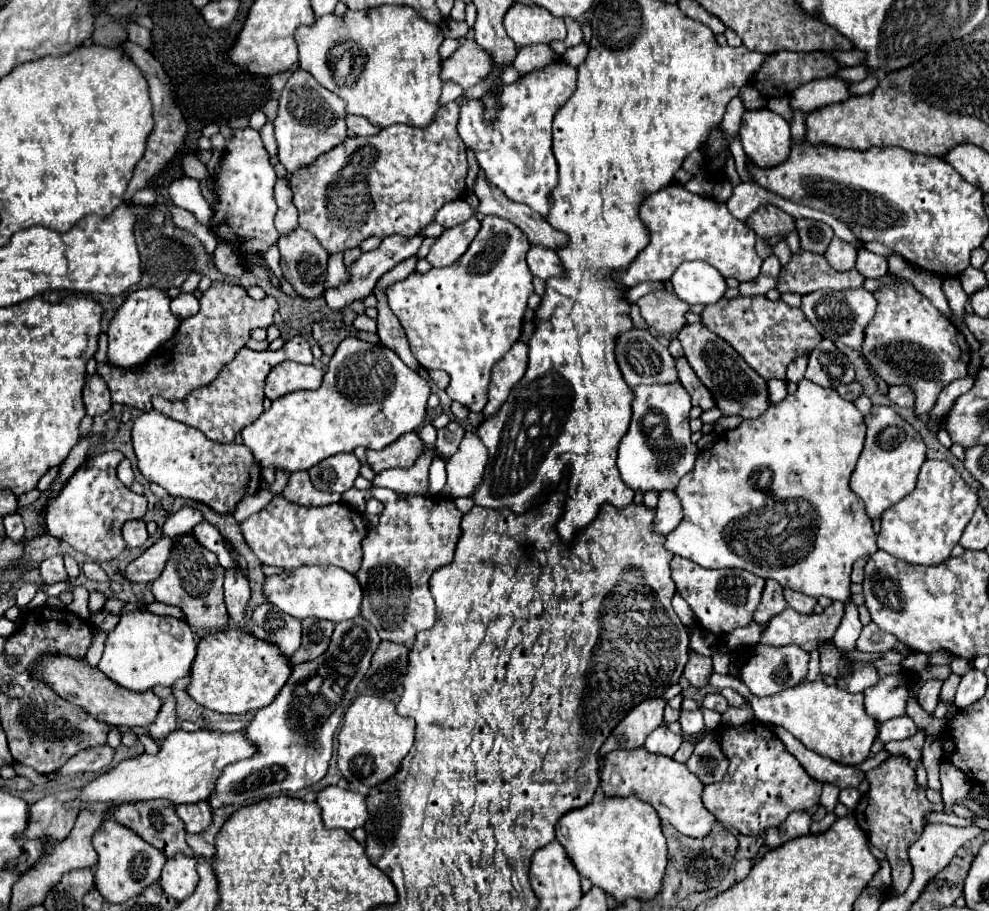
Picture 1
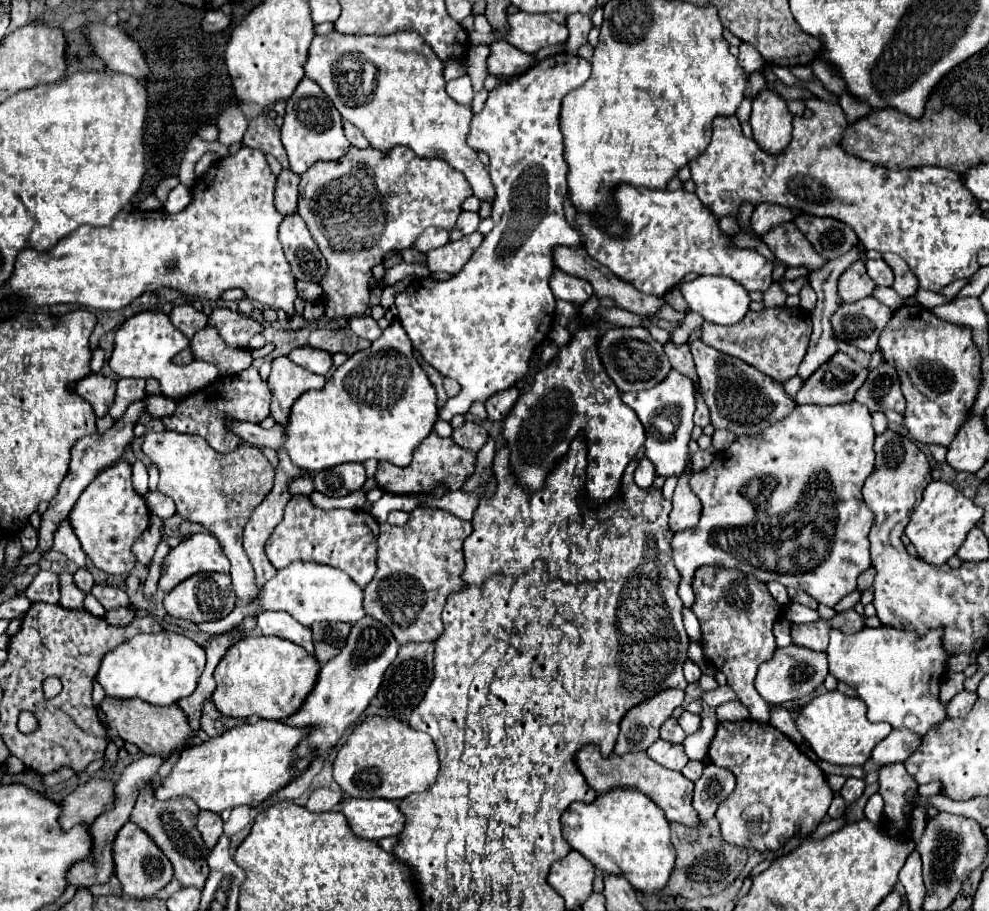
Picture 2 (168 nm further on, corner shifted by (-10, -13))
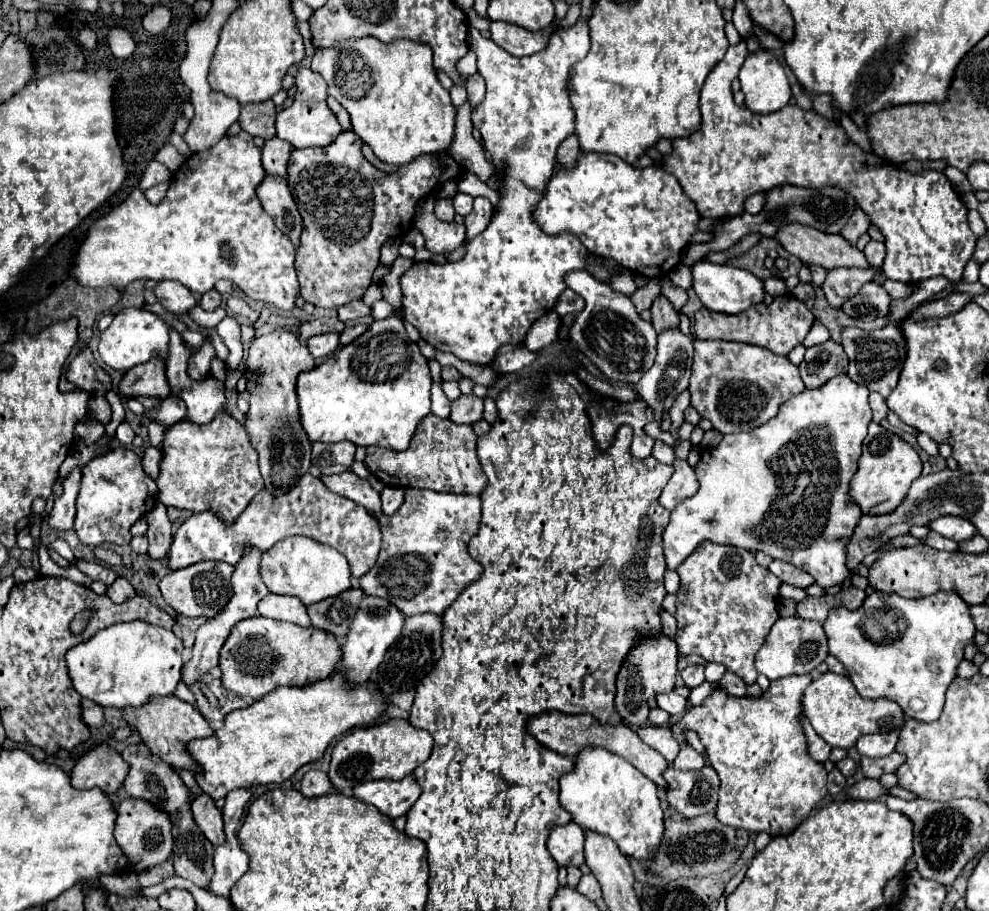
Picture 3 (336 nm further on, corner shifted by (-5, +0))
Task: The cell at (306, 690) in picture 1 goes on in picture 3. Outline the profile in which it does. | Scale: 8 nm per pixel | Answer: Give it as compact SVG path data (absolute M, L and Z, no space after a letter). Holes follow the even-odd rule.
M369 595L363 599L361 609L357 611L357 617L351 623L347 641L341 647L343 659L337 665L339 669L345 669L349 683L363 683L365 679L369 679L369 673L377 669L377 665L383 661L385 651L401 635L403 621L405 621L405 615L391 601L385 601L383 597L375 597L375 595Z

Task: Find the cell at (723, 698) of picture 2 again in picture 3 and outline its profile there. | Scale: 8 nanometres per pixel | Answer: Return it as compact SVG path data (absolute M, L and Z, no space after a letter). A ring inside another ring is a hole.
M703 683L703 685L699 685L699 687L693 687L691 693L689 693L689 697L687 697L687 701L689 701L691 705L699 705L699 701L705 699L705 697L711 693L713 687L717 687L717 685L715 685L715 683Z

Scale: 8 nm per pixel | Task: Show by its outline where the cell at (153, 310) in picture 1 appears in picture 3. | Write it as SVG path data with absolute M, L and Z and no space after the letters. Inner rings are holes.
M125 309L125 311L119 311L115 315L113 323L101 333L99 357L103 359L103 363L107 367L125 373L127 369L149 361L153 351L159 351L159 355L165 359L167 357L167 341L169 341L167 335L169 335L167 325L157 315L153 315L149 311L141 311L141 309Z

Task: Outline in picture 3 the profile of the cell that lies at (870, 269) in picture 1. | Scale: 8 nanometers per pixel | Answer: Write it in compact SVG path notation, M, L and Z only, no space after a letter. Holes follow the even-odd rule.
M871 239L871 241L867 243L867 247L863 249L863 253L865 253L865 257L871 261L871 265L873 265L875 269L879 269L879 267L881 267L881 261L883 261L883 257L885 257L885 245Z

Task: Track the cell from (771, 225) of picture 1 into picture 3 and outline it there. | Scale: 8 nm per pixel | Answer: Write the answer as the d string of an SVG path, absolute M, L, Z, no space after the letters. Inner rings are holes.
M791 223L777 231L775 239L795 257L809 265L821 265L825 269L837 267L871 267L863 251L853 247L845 237L823 233L819 229Z

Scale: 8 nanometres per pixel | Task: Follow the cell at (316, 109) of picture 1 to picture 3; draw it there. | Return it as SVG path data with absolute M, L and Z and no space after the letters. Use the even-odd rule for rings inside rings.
M301 67L295 75L297 93L293 99L293 105L277 113L277 137L289 141L293 147L325 147L335 141L335 137L343 131L337 117L327 109L327 85L319 73L313 73L307 67Z

